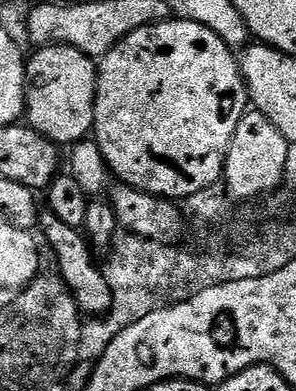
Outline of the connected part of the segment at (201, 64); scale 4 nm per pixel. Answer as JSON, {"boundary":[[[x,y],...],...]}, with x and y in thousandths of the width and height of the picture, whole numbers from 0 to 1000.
{"boundary":[[[625,43],[574,49],[564,59],[524,54],[500,69],[476,69],[422,90],[372,133],[345,143],[331,171],[331,235],[318,261],[318,332],[314,353],[345,386],[345,404],[358,409],[361,430],[402,448],[409,465],[429,478],[453,478],[463,488],[493,488],[527,499],[537,509],[578,514],[628,514],[642,499],[703,483],[753,455],[764,422],[764,394],[777,379],[784,350],[797,340],[797,320],[828,299],[838,281],[838,235],[831,199],[818,194],[818,176],[794,133],[716,74]]]}

